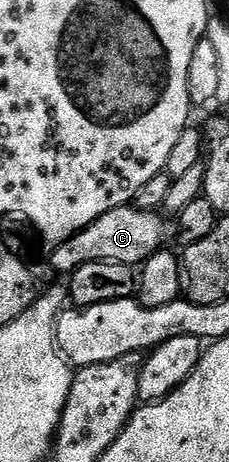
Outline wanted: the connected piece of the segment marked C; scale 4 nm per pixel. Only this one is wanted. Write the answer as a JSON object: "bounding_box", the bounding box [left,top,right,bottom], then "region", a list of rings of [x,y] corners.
{"bounding_box":[51,205,167,273],"region":[[[136,205],[111,209],[91,225],[76,231],[67,241],[63,241],[63,245],[56,247],[51,253],[51,266],[58,273],[72,273],[95,261],[140,265],[166,246],[165,222],[167,219],[164,214],[144,211]]]}

